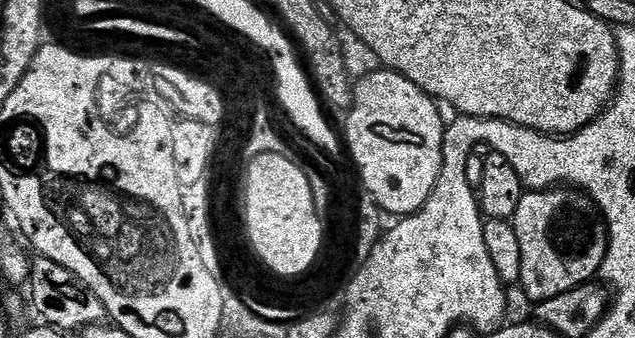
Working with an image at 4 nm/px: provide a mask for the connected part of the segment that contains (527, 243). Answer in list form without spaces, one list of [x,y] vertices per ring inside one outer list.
[[[572,188],[522,192],[511,219],[521,248],[519,289],[532,299],[544,299],[588,282],[589,269],[585,264],[589,261],[589,248],[597,241],[597,221],[599,225],[598,214],[591,208],[590,202]]]

